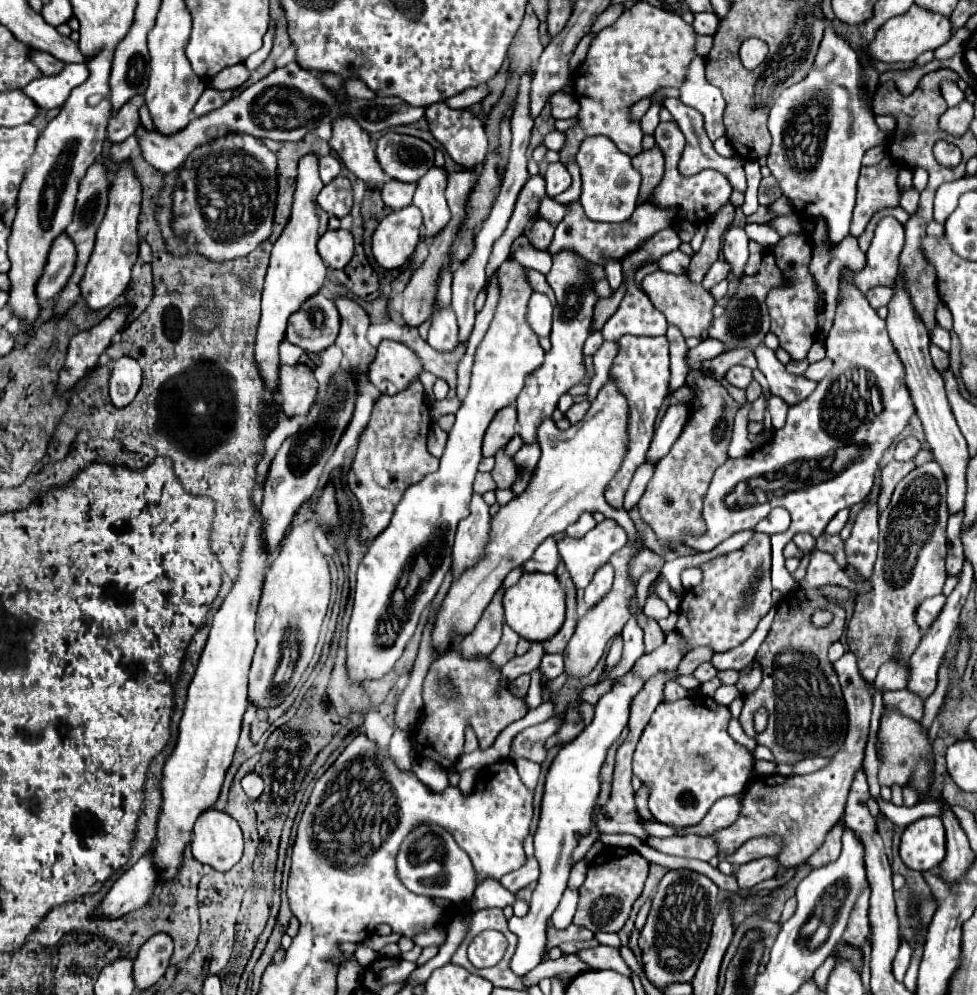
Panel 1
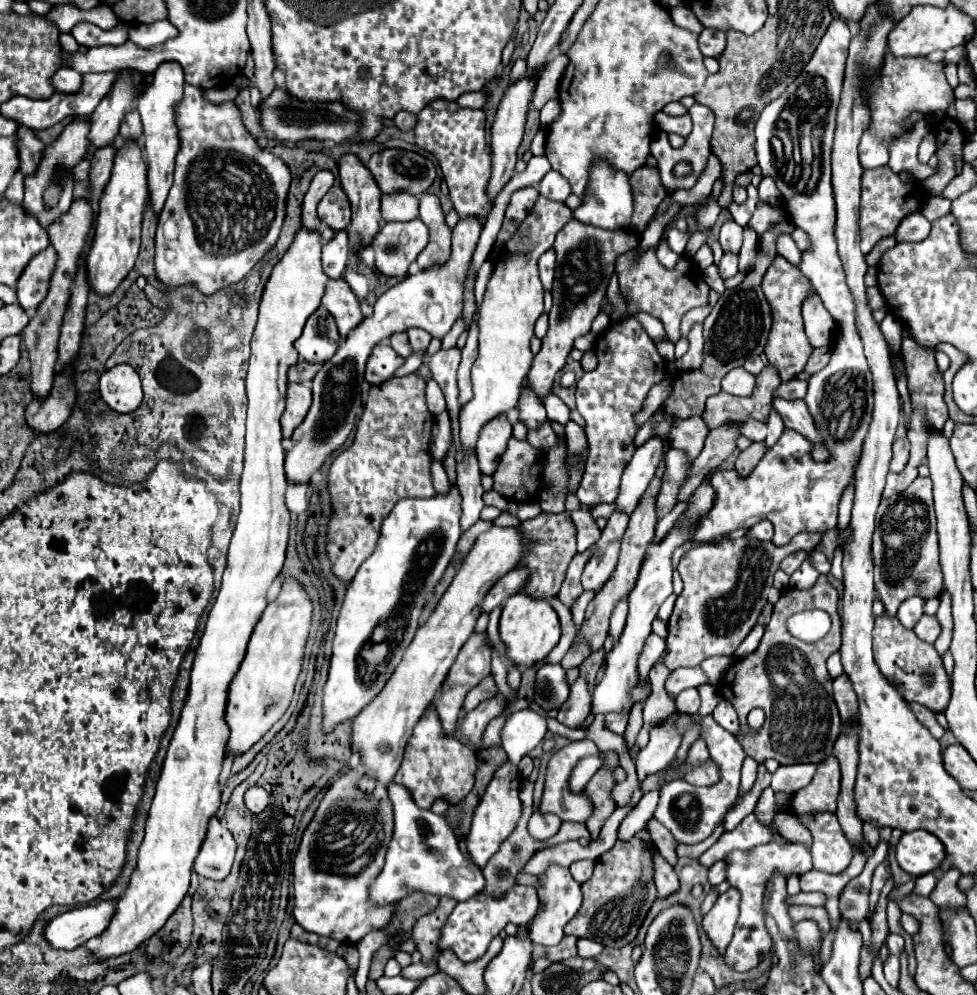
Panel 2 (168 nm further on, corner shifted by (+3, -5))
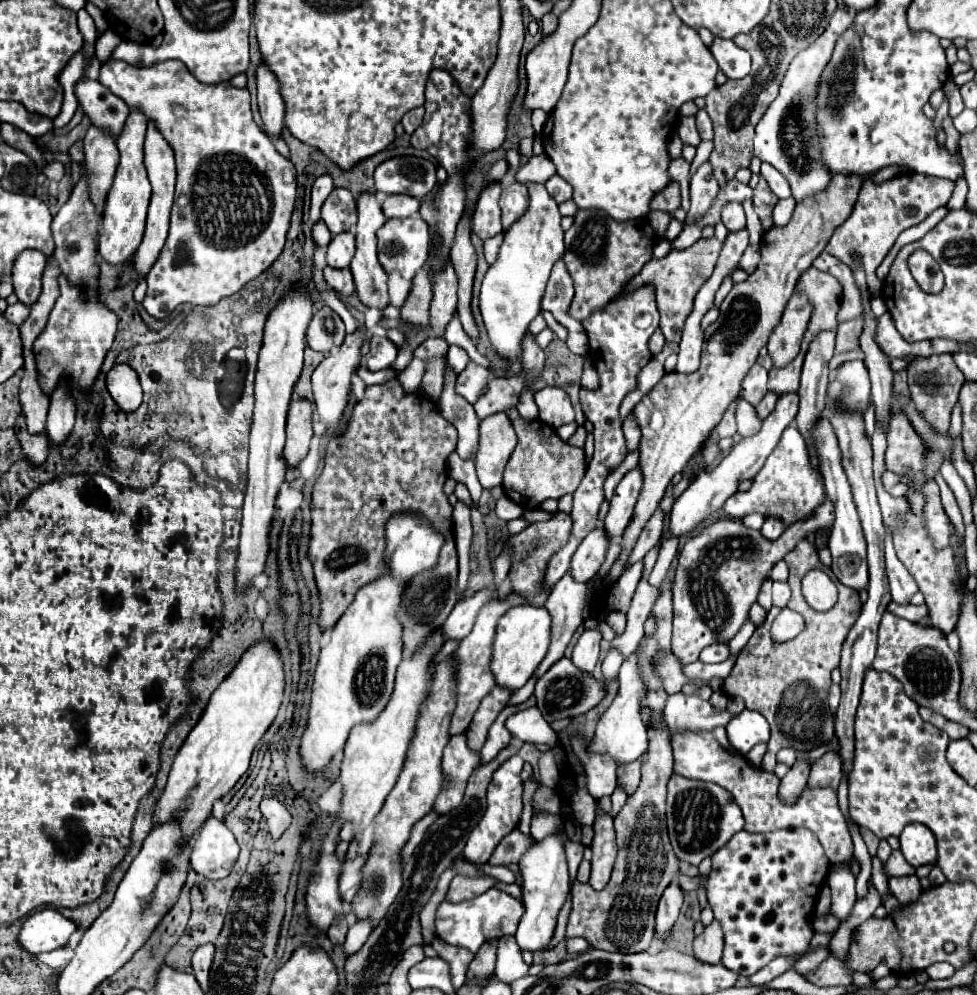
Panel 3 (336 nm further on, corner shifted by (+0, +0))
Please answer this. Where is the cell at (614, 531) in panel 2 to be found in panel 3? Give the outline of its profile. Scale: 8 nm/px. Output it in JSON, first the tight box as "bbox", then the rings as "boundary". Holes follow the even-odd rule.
{"bbox":[571,526,611,582],"boundary":[[[603,526],[595,528],[577,548],[577,552],[573,554],[571,560],[571,574],[577,582],[589,582],[597,570],[601,568],[601,564],[605,562],[607,550],[611,546],[611,538],[607,536],[607,530]]]}

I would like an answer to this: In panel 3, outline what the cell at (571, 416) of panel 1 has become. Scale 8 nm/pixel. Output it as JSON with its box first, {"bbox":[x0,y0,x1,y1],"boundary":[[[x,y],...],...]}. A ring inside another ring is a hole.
{"bbox":[503,410,585,510],"boundary":[[[509,410],[507,412],[513,428],[517,432],[519,444],[515,446],[507,466],[505,466],[505,474],[503,474],[503,490],[505,494],[519,504],[523,510],[533,510],[539,508],[543,500],[547,498],[561,498],[565,494],[573,494],[579,486],[579,482],[583,480],[585,474],[585,450],[571,446],[567,442],[563,442],[555,428],[539,422],[539,420],[531,420],[525,422],[523,418],[519,418],[517,410]]]}

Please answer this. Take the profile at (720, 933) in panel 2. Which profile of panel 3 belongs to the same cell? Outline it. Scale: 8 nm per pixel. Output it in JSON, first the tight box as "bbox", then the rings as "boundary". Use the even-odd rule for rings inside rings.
{"bbox":[693,920,723,964],"boundary":[[[713,920],[703,934],[699,934],[693,942],[695,956],[707,964],[719,964],[723,952],[723,928],[717,920]]]}

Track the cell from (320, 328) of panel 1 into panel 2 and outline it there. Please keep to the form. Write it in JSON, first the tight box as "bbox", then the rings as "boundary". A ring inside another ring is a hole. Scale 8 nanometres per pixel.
{"bbox":[296,307,340,363],"boundary":[[[318,307],[318,311],[308,317],[300,339],[296,341],[296,349],[310,363],[324,363],[336,353],[338,343],[340,333],[332,315],[324,311],[324,307]]]}

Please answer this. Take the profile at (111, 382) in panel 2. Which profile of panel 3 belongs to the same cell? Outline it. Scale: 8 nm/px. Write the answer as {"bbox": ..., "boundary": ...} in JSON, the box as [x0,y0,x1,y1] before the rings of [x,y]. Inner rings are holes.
{"bbox":[107,364,141,412],"boundary":[[[115,364],[107,372],[107,390],[123,412],[133,412],[141,404],[139,378],[129,364]]]}

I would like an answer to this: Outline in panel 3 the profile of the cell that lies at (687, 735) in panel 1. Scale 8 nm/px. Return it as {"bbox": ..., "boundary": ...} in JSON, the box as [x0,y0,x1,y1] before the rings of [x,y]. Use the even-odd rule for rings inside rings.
{"bbox":[667,774,743,866],"boundary":[[[673,774],[667,784],[667,830],[677,858],[697,866],[705,856],[727,844],[735,832],[743,830],[743,814],[725,788]]]}

